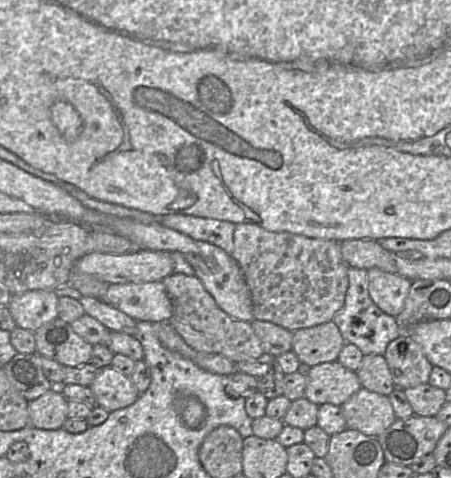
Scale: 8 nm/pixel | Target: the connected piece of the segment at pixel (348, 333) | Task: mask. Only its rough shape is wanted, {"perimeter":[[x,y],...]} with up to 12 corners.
{"perimeter":[[349,267],[333,321],[363,355],[383,355],[401,334],[370,298],[368,270]]}

